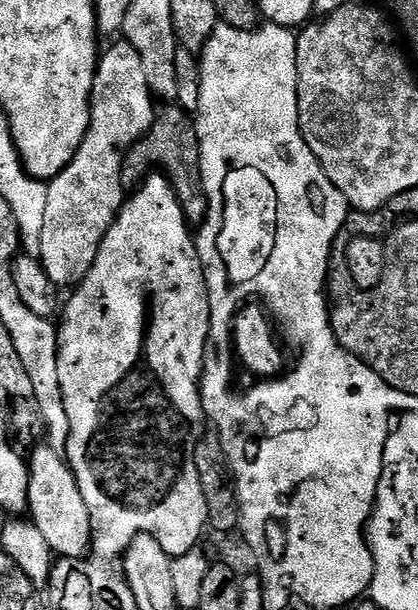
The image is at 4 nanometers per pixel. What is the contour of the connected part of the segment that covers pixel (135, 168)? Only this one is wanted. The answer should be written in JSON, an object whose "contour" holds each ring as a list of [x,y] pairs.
{"contour":[[[177,104],[166,105],[169,107],[158,113],[152,129],[145,134],[145,137],[138,138],[137,143],[130,148],[129,153],[125,155],[125,168],[130,175],[133,173],[141,174],[140,176],[148,176],[154,173],[155,168],[163,168],[181,197],[186,218],[190,223],[197,224],[204,220],[205,213],[209,210],[208,204],[205,203],[206,191],[199,181],[201,141],[194,115],[190,111],[188,114],[181,106],[173,105]]]}

